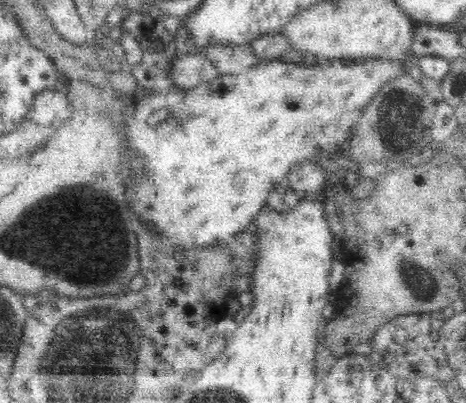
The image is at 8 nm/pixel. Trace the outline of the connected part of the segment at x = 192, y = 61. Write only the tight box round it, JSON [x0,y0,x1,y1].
[169,52,222,89]

